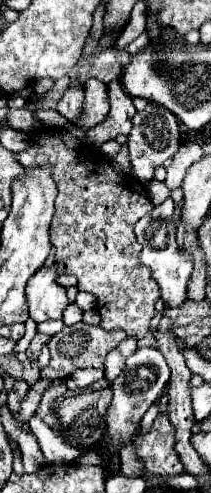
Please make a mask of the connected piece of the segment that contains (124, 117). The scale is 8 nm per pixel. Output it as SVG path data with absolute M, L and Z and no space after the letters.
M112 79L108 83L108 97L110 97L108 117L98 127L92 127L86 131L88 141L96 147L100 147L110 139L116 139L116 135L120 133L128 135L132 129L132 117L136 113L132 105L132 97L122 89L120 79Z

